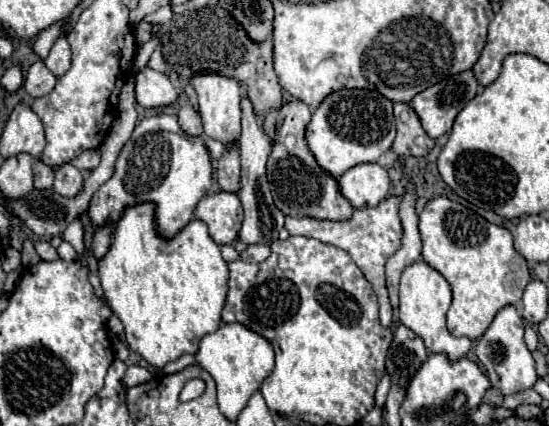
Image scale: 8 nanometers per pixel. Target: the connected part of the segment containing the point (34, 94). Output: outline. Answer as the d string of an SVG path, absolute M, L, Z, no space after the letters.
M37 60L29 66L23 88L31 98L43 98L51 92L51 88L55 88L55 82L57 82L55 74L45 66L43 60Z

